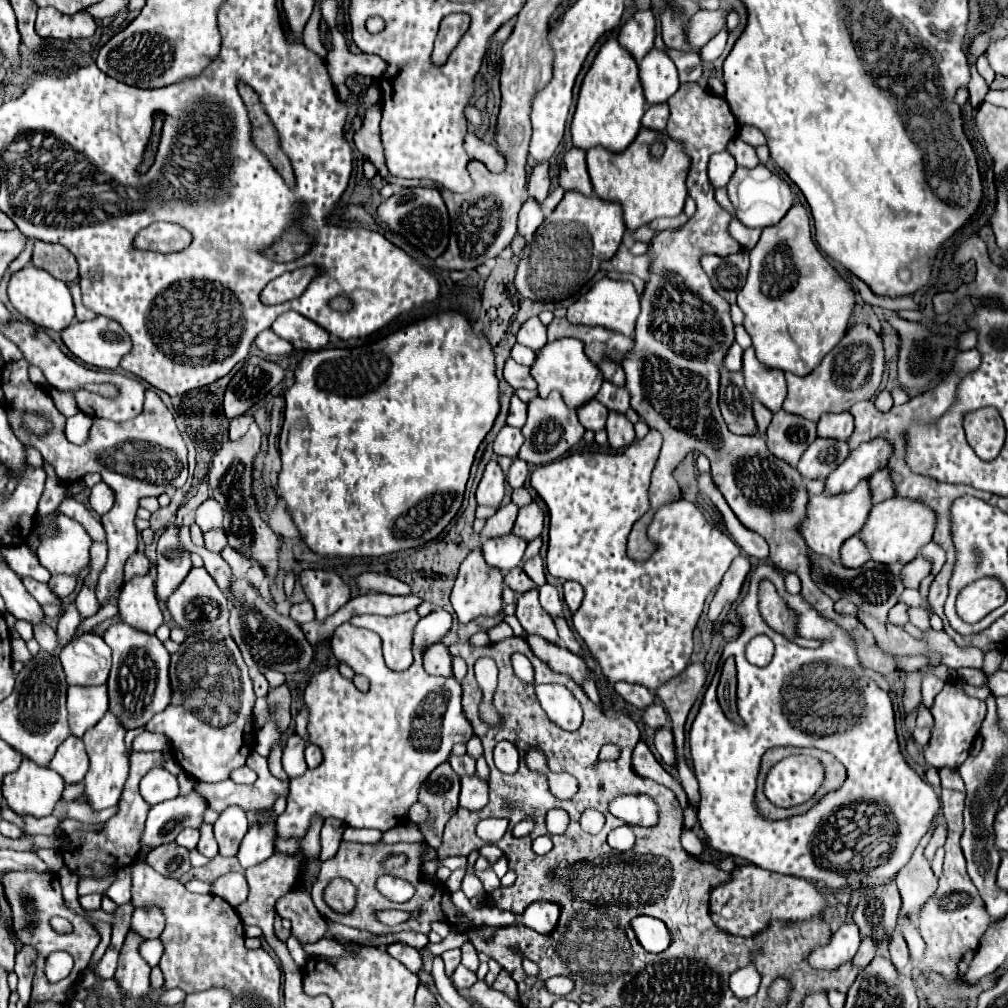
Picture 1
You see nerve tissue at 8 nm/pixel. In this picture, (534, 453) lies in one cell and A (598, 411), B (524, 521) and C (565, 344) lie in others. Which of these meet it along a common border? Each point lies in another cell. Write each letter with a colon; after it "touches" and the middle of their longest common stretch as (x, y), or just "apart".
A: touches (580, 421)
B: apart
C: touches (562, 399)

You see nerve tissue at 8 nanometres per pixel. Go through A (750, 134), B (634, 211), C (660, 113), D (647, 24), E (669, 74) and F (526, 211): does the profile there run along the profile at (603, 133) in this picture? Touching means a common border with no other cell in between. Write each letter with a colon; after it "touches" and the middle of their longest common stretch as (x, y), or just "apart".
A: apart
B: touches (613, 151)
C: touches (642, 116)
D: touches (625, 49)
E: touches (641, 85)
F: apart

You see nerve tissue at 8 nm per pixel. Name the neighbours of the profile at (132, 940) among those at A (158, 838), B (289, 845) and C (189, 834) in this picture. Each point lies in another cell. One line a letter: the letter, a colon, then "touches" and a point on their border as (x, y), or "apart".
A: apart
B: apart
C: apart

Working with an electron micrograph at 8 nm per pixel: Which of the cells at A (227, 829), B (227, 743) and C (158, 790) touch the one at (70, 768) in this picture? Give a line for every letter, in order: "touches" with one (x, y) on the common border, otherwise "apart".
A: apart
B: apart
C: apart

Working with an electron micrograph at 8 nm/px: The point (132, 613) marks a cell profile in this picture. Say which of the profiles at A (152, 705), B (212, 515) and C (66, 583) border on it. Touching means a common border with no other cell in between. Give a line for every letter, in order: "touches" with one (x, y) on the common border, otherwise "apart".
A: touches (135, 627)
B: apart
C: apart

